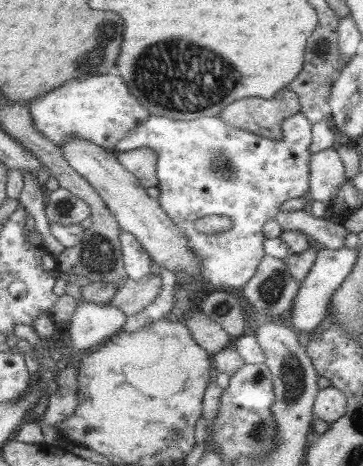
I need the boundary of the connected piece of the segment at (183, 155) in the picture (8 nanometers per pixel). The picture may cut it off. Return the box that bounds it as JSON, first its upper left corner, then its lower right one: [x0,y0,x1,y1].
[114,112,312,293]

